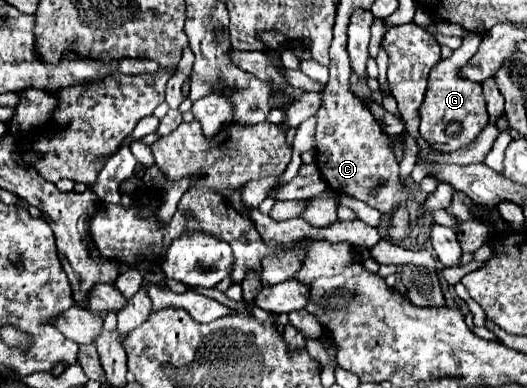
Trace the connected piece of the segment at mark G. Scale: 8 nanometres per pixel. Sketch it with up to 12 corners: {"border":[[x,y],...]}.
{"border":[[481,44],[429,74],[421,136],[439,152],[469,146],[489,124],[483,88],[459,78]]}

